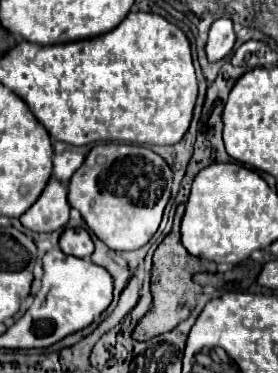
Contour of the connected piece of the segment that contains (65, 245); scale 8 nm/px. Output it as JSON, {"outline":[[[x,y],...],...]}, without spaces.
{"outline":[[[66,228],[60,236],[60,250],[76,258],[86,258],[94,252],[94,242],[84,228]]]}

